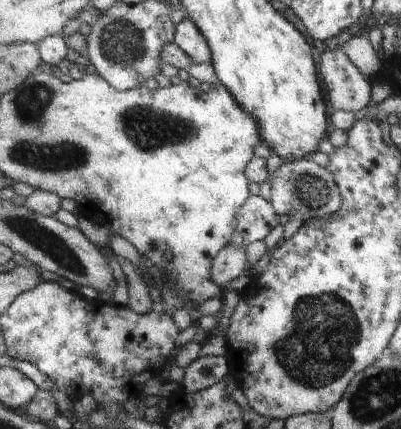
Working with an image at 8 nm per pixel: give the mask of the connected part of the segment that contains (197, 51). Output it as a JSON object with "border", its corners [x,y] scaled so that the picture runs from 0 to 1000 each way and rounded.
{"border":[[[459,42],[441,56],[434,103],[474,131],[479,147],[531,149],[524,103],[479,42]]]}

